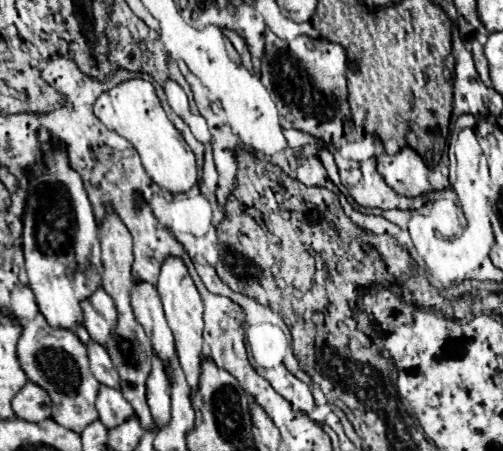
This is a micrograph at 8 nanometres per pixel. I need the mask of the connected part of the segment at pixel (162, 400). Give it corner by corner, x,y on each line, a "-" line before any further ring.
156,354
152,356
152,372
146,380
146,402
154,418
156,430
168,424
170,420
170,382
168,382
166,366

